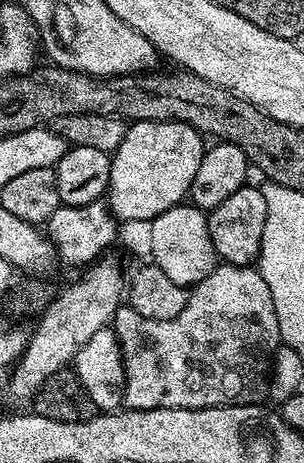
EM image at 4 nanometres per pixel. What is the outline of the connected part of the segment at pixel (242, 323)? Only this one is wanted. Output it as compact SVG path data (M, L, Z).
M222 262L191 288L187 305L179 317L171 321L151 321L145 319L143 313L135 313L133 307L122 305L113 315L111 326L121 346L125 370L124 406L130 411L260 404L269 394L273 358L277 348L282 346L275 301L271 301L271 289L267 289L267 281L263 281L260 270L256 266L240 267Z

